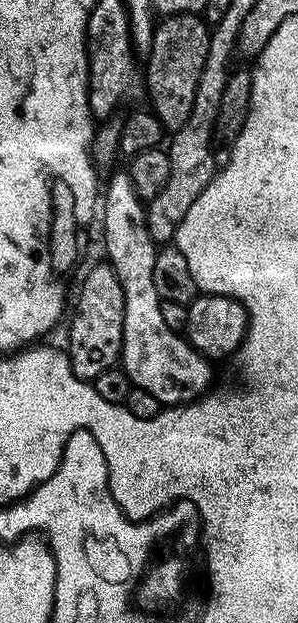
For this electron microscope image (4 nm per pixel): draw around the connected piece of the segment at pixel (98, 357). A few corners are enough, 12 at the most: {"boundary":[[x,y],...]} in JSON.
{"boundary":[[107,262],[80,284],[66,351],[95,381],[121,359],[124,295]]}

